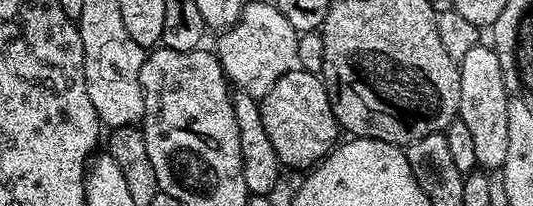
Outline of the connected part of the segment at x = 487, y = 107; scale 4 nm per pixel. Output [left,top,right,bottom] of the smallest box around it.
[458,44,510,172]

